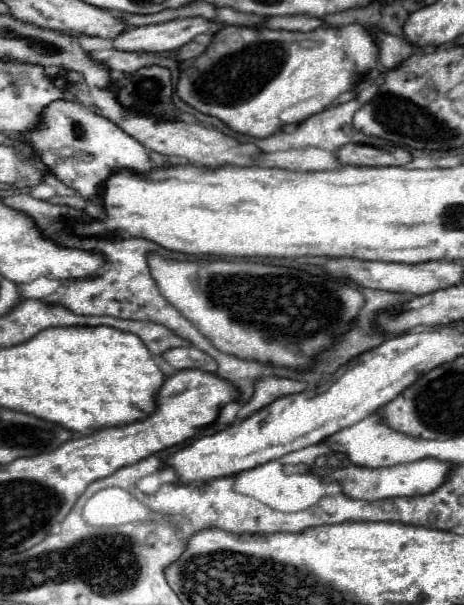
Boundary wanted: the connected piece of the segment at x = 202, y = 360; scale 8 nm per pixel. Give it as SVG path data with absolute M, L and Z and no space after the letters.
M195 347L167 349L161 357L175 371L181 371L181 369L201 369L201 371L209 371L209 373L215 373L217 371L215 359L211 359L207 353L203 353L203 351L195 349Z

